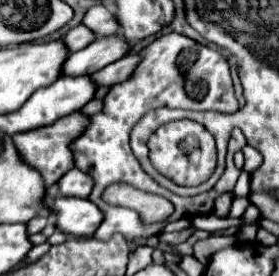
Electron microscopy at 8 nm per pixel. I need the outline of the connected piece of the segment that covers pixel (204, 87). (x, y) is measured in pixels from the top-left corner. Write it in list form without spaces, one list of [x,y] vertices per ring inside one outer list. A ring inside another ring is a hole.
[[[171,32],[167,36],[161,36],[153,44],[149,44],[145,50],[141,50],[141,64],[137,66],[133,78],[129,78],[127,82],[121,82],[119,86],[111,86],[109,94],[105,96],[105,108],[99,114],[91,116],[91,124],[85,130],[85,134],[79,136],[71,144],[71,150],[75,156],[75,166],[95,178],[95,188],[93,188],[89,200],[95,202],[105,214],[105,220],[99,226],[99,230],[95,232],[95,238],[109,238],[111,234],[121,232],[127,238],[127,242],[133,244],[133,238],[157,234],[165,222],[179,220],[179,218],[191,218],[191,216],[199,216],[199,214],[211,214],[215,198],[219,198],[225,192],[231,192],[241,174],[241,170],[235,168],[235,164],[233,164],[233,154],[235,154],[235,150],[243,148],[247,142],[245,142],[245,136],[241,130],[233,130],[231,138],[229,138],[229,146],[227,146],[227,168],[211,190],[207,190],[199,196],[183,198],[183,196],[177,196],[171,190],[159,186],[147,172],[143,172],[143,168],[139,166],[139,160],[131,154],[131,146],[127,146],[131,128],[139,122],[139,118],[143,118],[145,112],[159,108],[159,106],[185,108],[185,110],[235,112],[239,108],[239,102],[235,98],[231,70],[229,70],[227,60],[217,50],[211,50],[183,34]],[[113,182],[127,182],[139,190],[163,196],[175,206],[175,210],[165,222],[145,224],[135,210],[111,206],[107,202],[103,202],[101,194]]]

